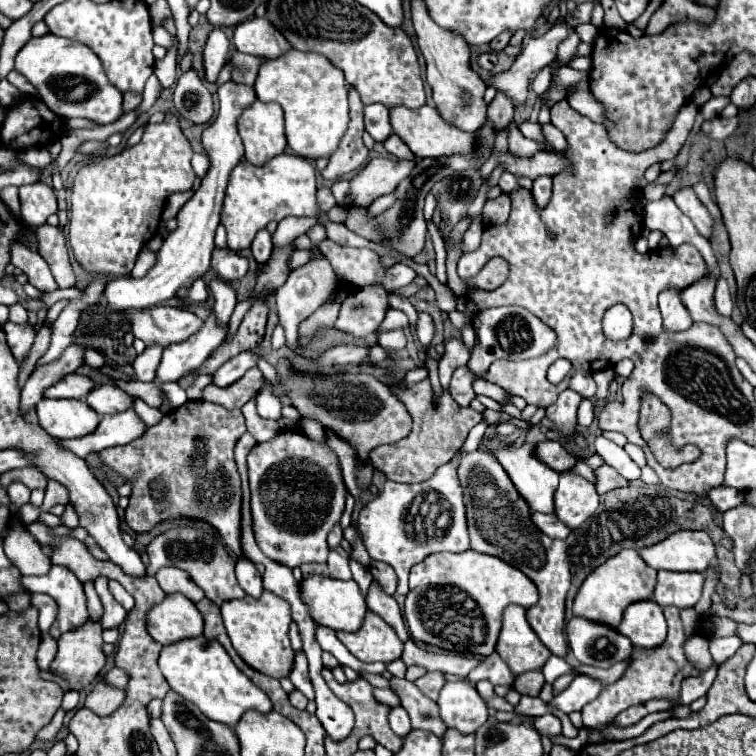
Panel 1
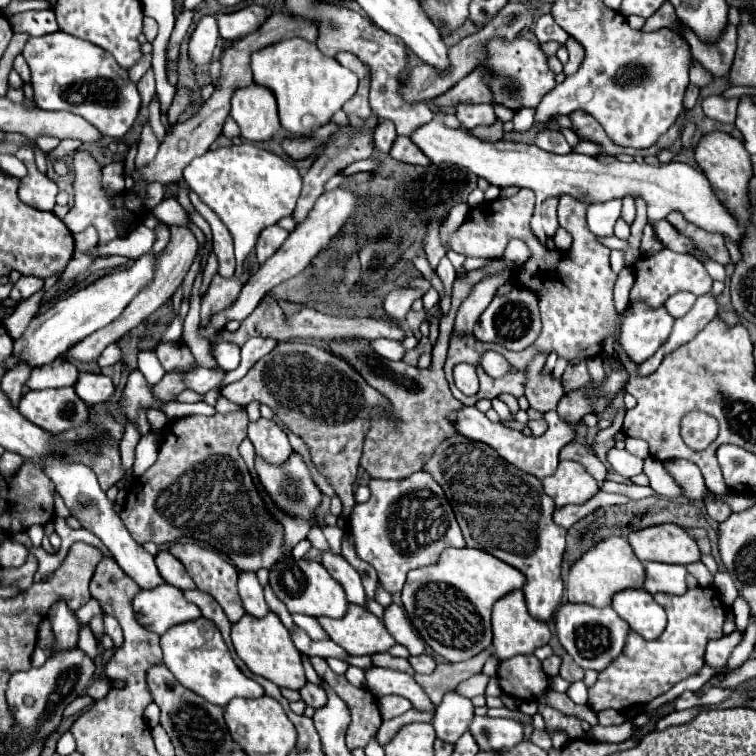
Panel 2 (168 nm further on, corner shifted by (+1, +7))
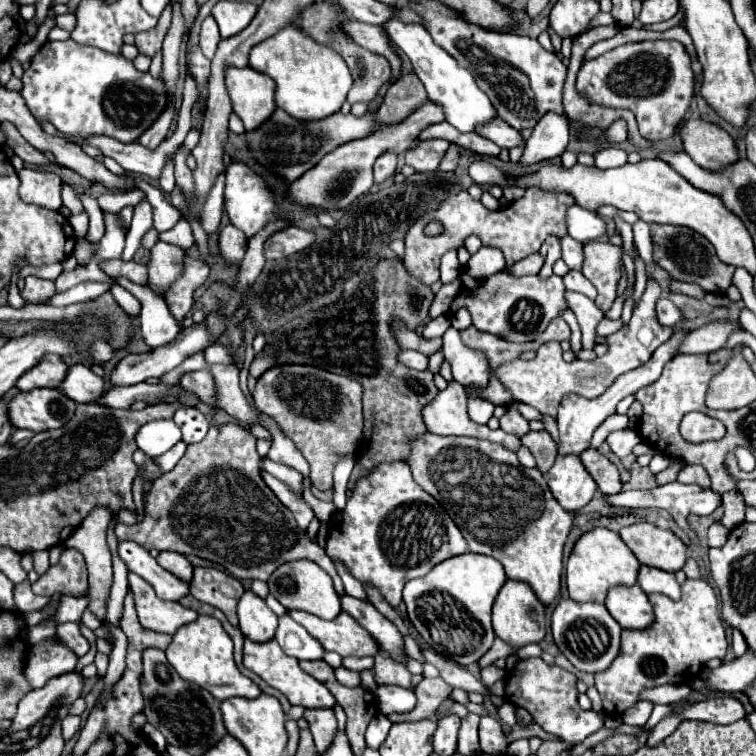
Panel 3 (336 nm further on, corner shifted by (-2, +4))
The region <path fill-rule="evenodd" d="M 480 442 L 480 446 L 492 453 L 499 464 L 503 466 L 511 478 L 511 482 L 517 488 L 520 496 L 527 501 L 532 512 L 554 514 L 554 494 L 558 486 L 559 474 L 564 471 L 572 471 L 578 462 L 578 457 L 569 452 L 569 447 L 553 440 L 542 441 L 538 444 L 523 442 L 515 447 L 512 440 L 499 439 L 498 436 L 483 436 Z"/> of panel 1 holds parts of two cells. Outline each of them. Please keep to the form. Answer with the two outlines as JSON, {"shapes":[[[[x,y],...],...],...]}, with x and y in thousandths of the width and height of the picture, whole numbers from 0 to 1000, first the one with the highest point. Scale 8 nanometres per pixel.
{"shapes":[[[[639,577],[635,585],[635,590],[651,599],[660,614],[665,616],[671,628],[676,632],[676,638],[684,646],[688,656],[697,663],[704,677],[733,680],[733,653],[738,643],[739,626],[712,607],[709,601],[710,587],[692,585],[681,591],[677,582],[660,581],[659,577]]],[[[731,582],[713,585],[709,591],[709,601],[714,610],[718,610],[730,622],[738,623],[739,627],[746,623],[757,623],[765,611],[765,604],[753,598],[753,591]]]]}

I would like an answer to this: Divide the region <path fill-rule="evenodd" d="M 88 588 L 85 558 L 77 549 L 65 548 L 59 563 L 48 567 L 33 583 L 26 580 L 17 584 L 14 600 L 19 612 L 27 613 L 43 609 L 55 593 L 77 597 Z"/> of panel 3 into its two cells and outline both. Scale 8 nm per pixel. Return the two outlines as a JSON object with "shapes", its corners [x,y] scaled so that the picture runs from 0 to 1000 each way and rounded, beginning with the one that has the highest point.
{"shapes":[[[[86,725],[78,745],[67,747],[42,771],[42,782],[53,788],[67,790],[73,784],[91,788],[107,787],[118,778],[116,750],[102,726]]],[[[38,767],[24,771],[19,779],[19,794],[26,811],[52,808],[67,795],[67,790],[53,788],[42,782],[42,771]]]]}

